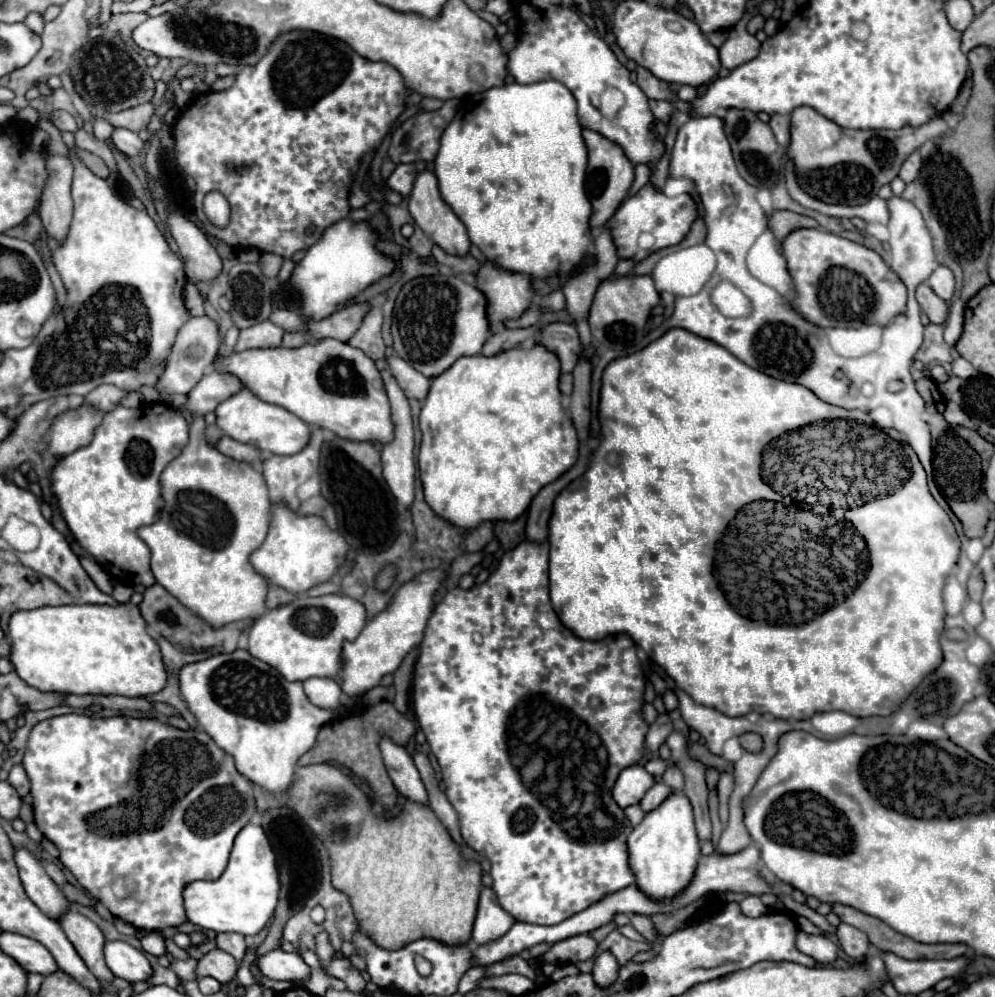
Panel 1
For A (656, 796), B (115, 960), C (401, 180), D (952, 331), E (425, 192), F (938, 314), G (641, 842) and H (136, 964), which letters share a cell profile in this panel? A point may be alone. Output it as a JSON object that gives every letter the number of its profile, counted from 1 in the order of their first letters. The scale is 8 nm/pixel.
{"A":1,"B":2,"C":3,"D":4,"E":5,"F":6,"G":7,"H":2}

